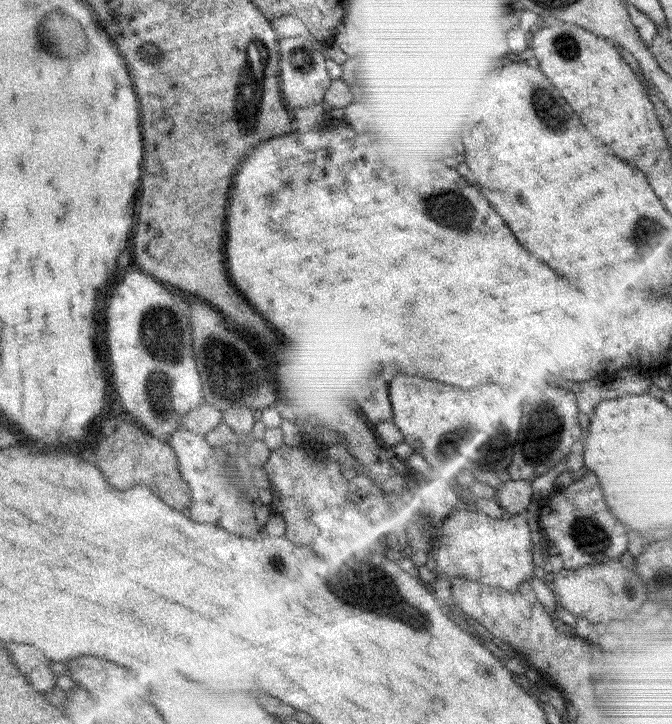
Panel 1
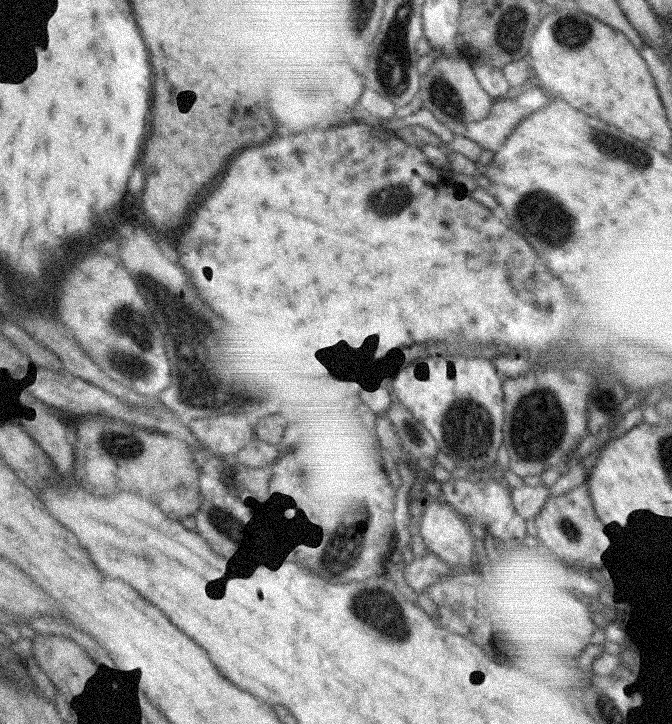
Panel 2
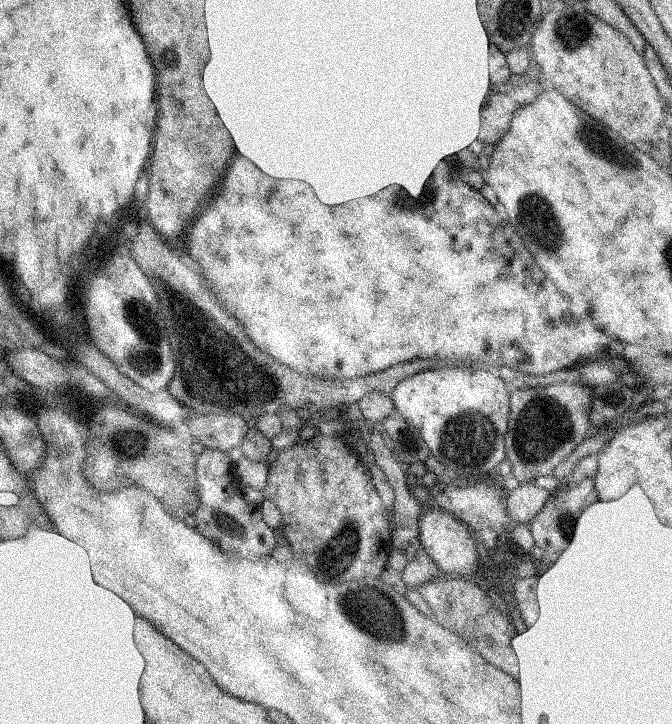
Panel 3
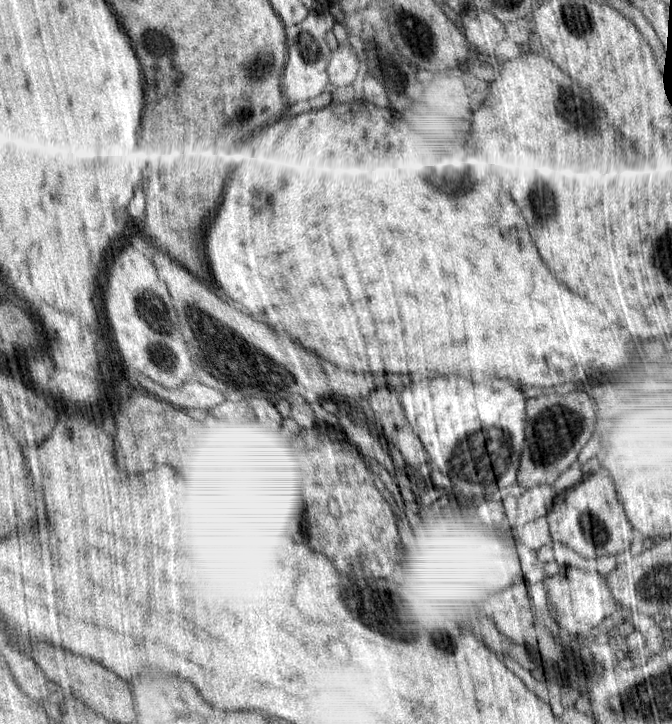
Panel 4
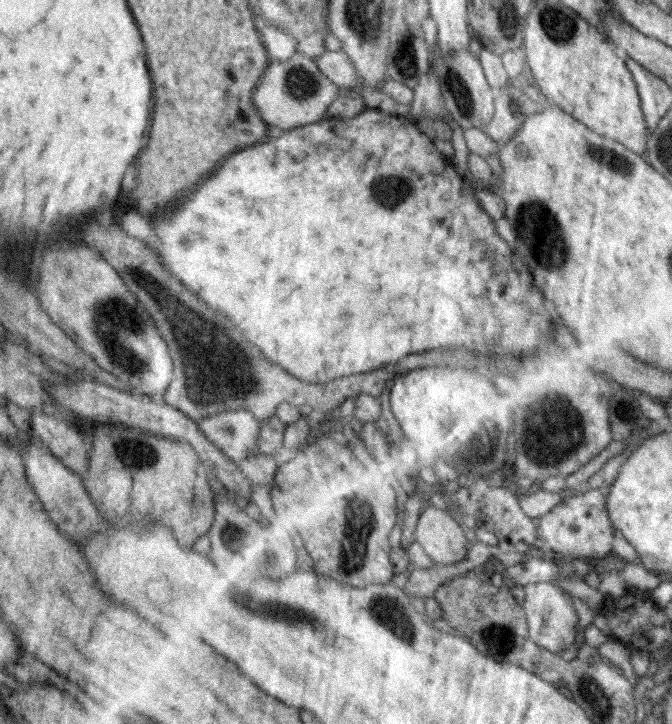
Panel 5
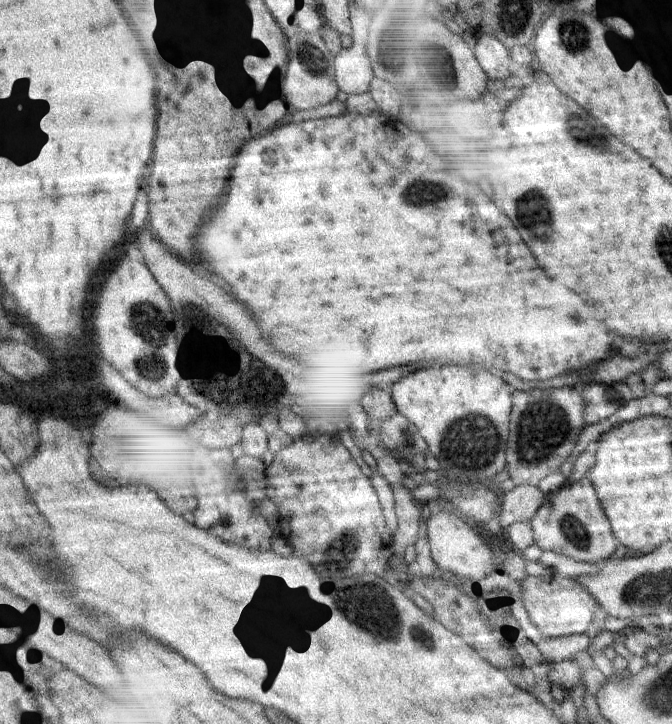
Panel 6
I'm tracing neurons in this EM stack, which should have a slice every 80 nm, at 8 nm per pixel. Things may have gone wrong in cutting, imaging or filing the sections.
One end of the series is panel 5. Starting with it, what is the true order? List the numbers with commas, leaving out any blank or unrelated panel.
5, 2, 3, 6, 4, 1

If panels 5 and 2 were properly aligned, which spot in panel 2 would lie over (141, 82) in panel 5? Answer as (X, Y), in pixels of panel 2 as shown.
(138, 63)

